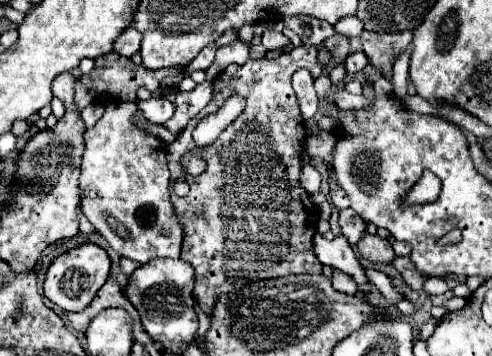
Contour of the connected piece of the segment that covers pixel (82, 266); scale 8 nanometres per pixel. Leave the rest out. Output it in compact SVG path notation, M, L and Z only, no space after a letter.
M87 243L87 245L75 247L67 251L65 255L57 257L53 265L49 265L49 271L45 275L43 293L49 301L53 301L63 311L83 311L93 301L97 291L105 285L109 277L109 269L111 269L109 255L99 245Z

